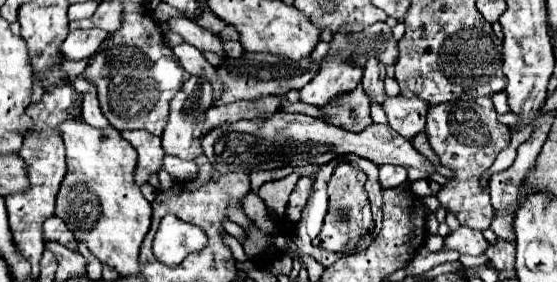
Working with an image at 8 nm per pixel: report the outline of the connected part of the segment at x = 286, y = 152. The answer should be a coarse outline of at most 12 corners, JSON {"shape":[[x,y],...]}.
{"shape":[[306,114],[224,124],[202,138],[228,172],[324,164],[356,154],[434,166],[390,124],[360,134]]}

